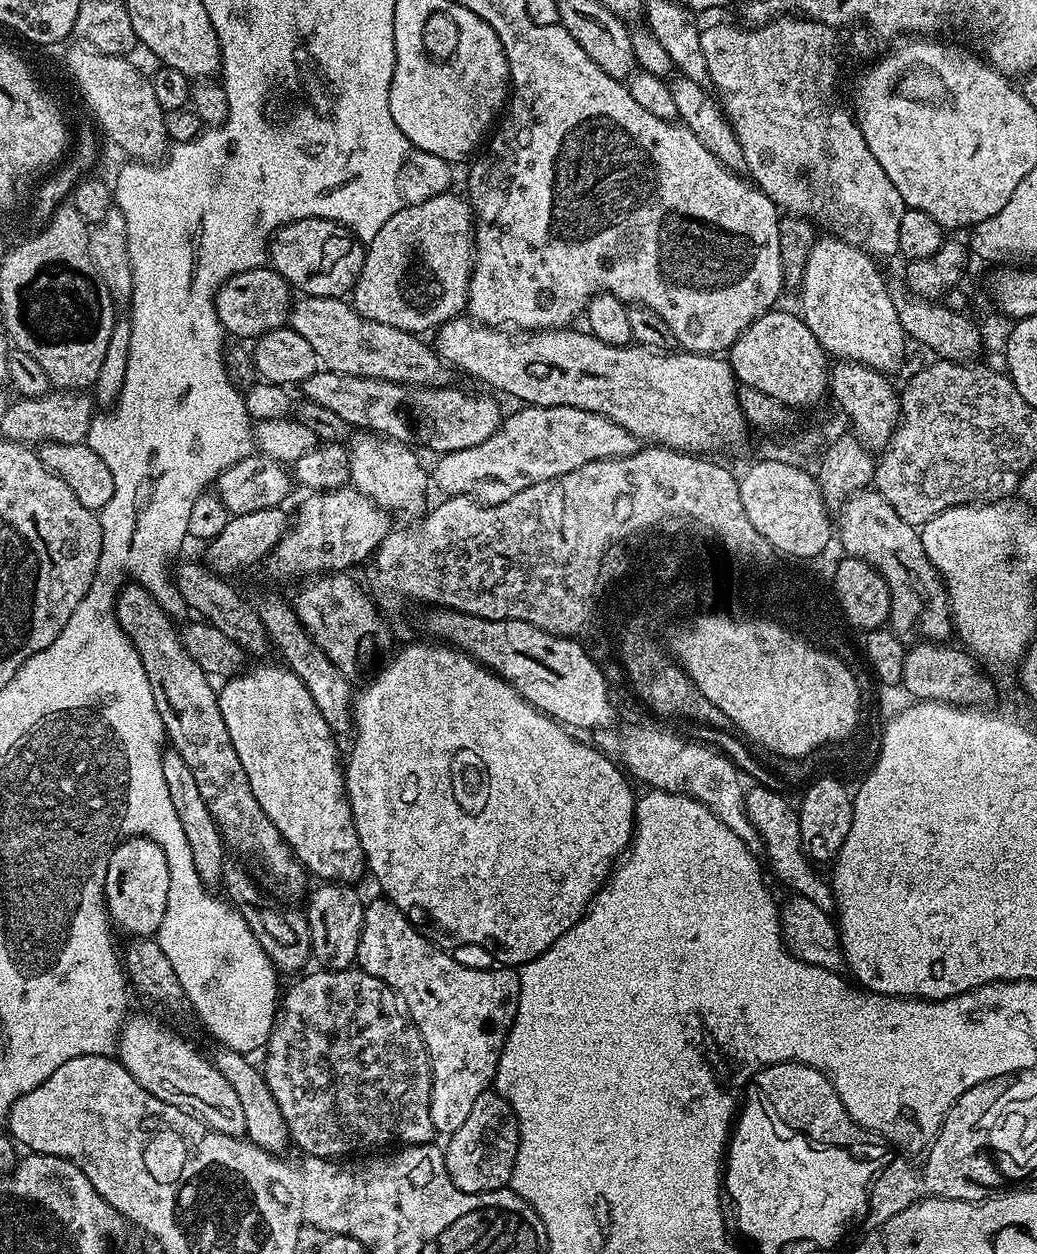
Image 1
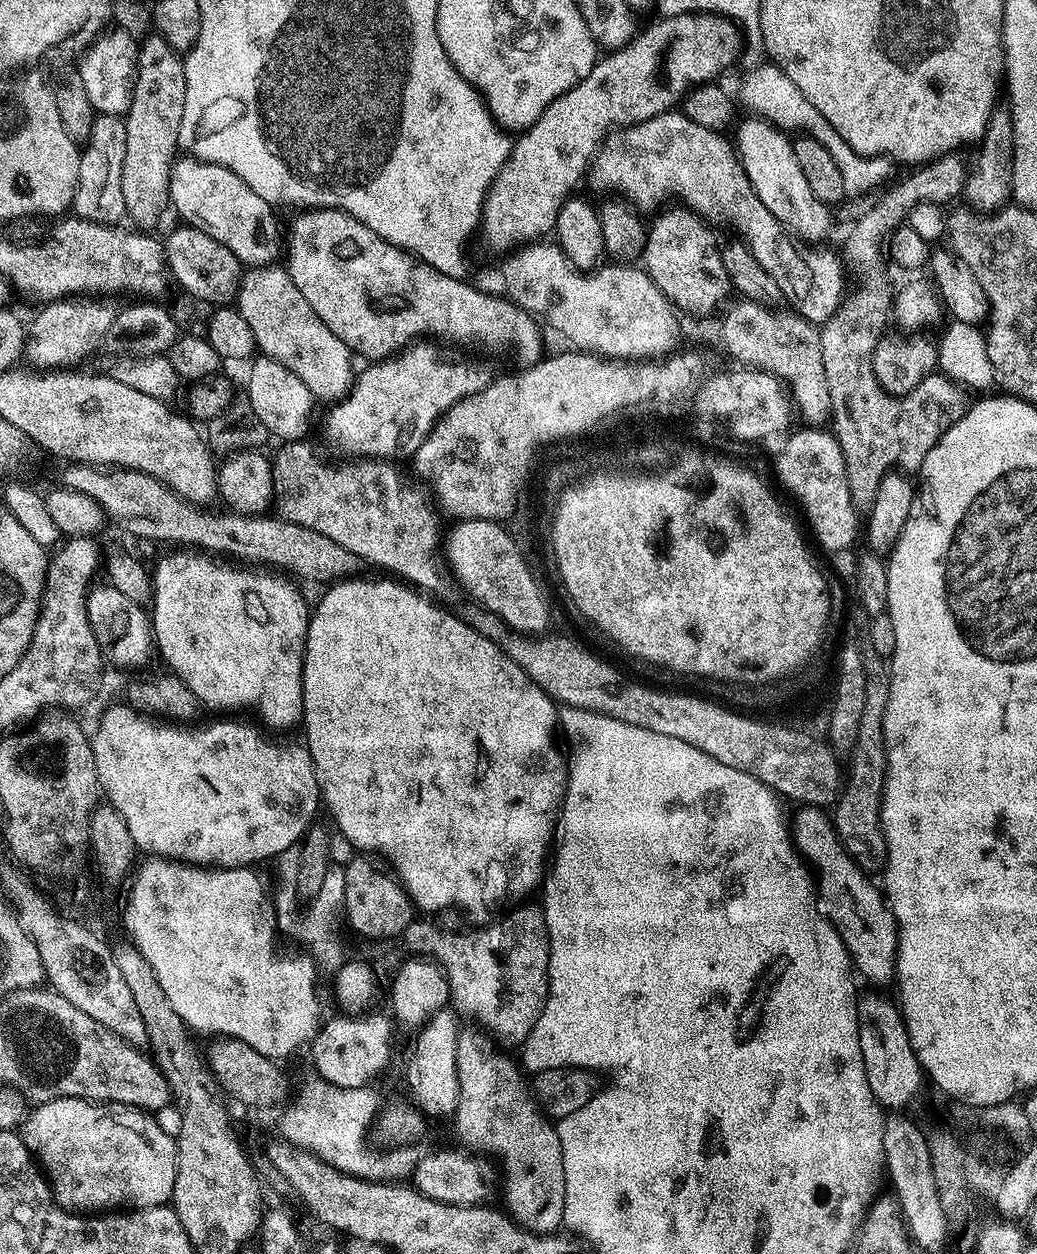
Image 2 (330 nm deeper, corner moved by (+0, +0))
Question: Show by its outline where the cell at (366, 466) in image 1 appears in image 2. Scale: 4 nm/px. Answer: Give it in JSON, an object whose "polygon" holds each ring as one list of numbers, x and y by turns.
{"polygon":[[249,267,240,281,238,311,253,331,255,347,263,355,273,356,278,362,282,362,286,370,294,370,294,374,298,374,298,378,306,382,306,390,310,390,313,401,339,402,351,392,354,383,353,352,348,349,346,342,342,342,342,338,338,338,338,334,334,334,334,330,330,330,330,326,326,326,326,322,322,322,322,318,318,318,318,314,314,314,310,302,302,298,302,290,294,286,287,267]]}

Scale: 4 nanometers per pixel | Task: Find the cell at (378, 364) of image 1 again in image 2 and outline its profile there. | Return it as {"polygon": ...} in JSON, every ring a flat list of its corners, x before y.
{"polygon":[[179,225,165,238,162,251,165,265,173,278,183,287,187,295,205,299,214,306,231,305,239,295,242,279,242,265,232,250,229,250,217,239,210,237,200,228,192,225]]}

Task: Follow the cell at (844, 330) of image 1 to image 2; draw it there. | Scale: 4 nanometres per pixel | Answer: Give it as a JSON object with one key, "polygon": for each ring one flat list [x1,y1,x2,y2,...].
{"polygon":[[759,118,741,119,735,129,734,147,736,155,740,157,740,165,746,170,746,178,750,178,750,186,754,186,754,194,778,218,785,229,793,237,801,236,804,240,824,240,832,228,832,216,829,205,824,204,810,191,806,177,794,159,792,140,789,133,775,128,769,120]]}

